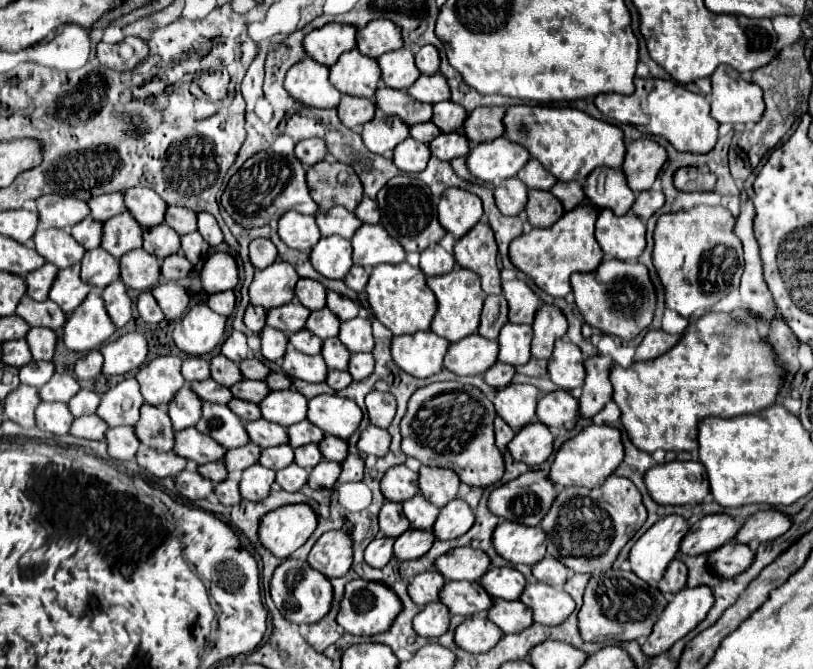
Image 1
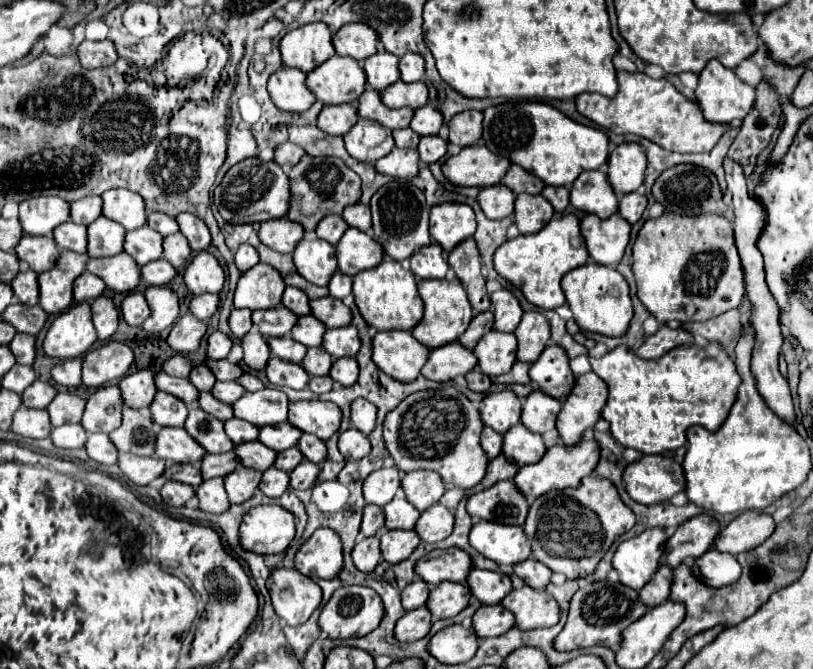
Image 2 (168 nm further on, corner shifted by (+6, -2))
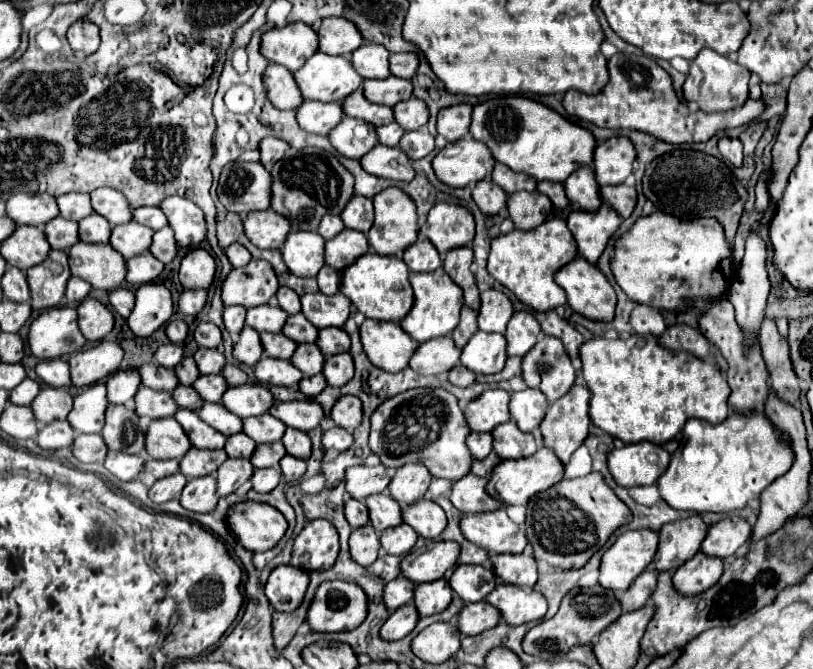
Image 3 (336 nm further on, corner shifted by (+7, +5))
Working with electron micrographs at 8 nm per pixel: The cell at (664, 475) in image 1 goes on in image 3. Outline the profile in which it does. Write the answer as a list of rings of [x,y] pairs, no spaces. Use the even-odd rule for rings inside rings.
[[[650,441],[624,445],[622,449],[612,449],[608,453],[608,469],[622,487],[654,485],[668,467],[668,461],[668,451]]]

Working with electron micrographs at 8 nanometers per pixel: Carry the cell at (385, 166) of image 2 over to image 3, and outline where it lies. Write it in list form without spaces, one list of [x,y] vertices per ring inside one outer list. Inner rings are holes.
[[[374,145],[362,159],[360,165],[366,173],[392,181],[412,181],[414,169],[408,163],[408,157],[398,147]]]

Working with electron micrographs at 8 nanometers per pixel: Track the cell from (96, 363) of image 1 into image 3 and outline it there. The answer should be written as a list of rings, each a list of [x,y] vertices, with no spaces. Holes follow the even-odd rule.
[[[44,359],[36,365],[36,373],[50,387],[70,387],[68,363],[64,359]]]

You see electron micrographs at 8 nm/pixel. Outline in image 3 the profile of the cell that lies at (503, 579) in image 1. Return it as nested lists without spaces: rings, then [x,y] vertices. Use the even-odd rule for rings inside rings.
[[[458,565],[448,583],[466,603],[476,603],[494,589],[494,573],[480,565]]]

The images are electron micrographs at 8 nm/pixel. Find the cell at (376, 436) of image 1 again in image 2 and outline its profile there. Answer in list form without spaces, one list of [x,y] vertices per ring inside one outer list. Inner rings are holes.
[[[349,428],[339,436],[339,450],[345,458],[361,460],[371,452],[371,444],[369,444],[369,438],[361,434],[357,428]]]

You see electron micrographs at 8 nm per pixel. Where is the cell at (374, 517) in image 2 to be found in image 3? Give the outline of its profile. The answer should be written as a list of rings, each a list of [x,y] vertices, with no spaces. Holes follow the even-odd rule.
[[[346,499],[344,503],[344,515],[350,523],[350,527],[362,527],[368,523],[368,509],[362,501],[356,501],[356,499]]]

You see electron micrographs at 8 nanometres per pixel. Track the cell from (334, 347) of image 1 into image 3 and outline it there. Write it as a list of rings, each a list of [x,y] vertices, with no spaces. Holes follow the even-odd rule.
[[[314,343],[298,345],[290,363],[296,365],[296,369],[300,369],[304,375],[318,375],[318,373],[322,373],[324,355],[320,353],[318,345],[314,345]]]

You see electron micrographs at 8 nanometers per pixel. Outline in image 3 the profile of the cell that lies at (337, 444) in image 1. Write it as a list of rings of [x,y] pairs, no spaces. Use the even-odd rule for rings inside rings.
[[[288,427],[284,437],[282,437],[282,443],[284,443],[284,449],[286,449],[288,455],[294,455],[298,459],[308,459],[310,457],[310,439],[304,431]]]

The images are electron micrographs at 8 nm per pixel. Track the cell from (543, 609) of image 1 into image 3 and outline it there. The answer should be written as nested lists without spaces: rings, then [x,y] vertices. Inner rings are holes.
[[[502,583],[498,585],[486,601],[500,611],[500,617],[508,625],[522,625],[528,621],[538,621],[546,615],[548,603],[534,589],[520,589],[518,585]]]

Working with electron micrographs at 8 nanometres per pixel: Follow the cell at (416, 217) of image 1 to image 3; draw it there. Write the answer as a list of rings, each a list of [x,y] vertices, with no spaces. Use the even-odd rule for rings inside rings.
[[[398,187],[374,197],[376,217],[368,231],[370,247],[380,255],[396,255],[418,239],[418,215],[412,199]]]

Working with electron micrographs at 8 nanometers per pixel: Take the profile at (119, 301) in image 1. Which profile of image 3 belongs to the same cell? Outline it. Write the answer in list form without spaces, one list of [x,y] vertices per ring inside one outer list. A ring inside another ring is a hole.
[[[84,299],[78,309],[78,325],[86,341],[102,341],[114,327],[114,317],[100,301]]]

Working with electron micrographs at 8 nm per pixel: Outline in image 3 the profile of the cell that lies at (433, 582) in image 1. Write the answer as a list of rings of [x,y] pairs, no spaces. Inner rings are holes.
[[[396,577],[384,587],[384,605],[386,609],[394,611],[402,605],[410,605],[414,597],[414,587],[412,581],[404,581],[404,577]]]

